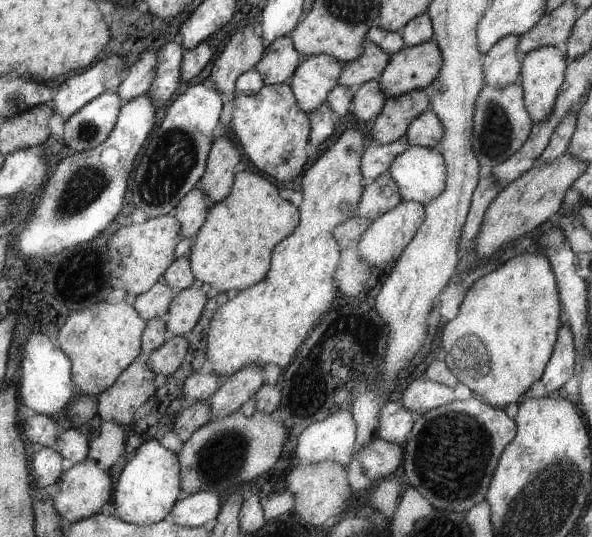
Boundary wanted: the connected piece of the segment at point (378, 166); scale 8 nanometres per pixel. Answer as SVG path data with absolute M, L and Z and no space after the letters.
M406 136L389 144L369 143L368 150L365 151L364 158L361 159L365 186L373 183L381 175L387 174L392 160L404 153L409 145Z

